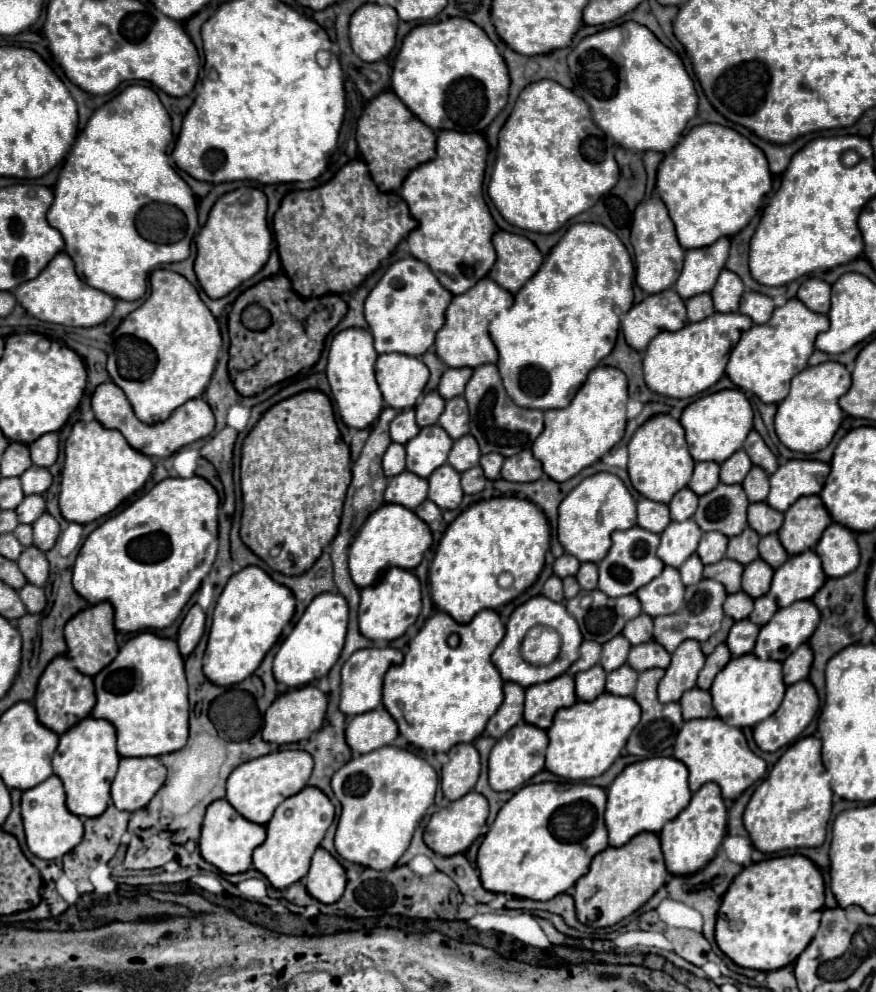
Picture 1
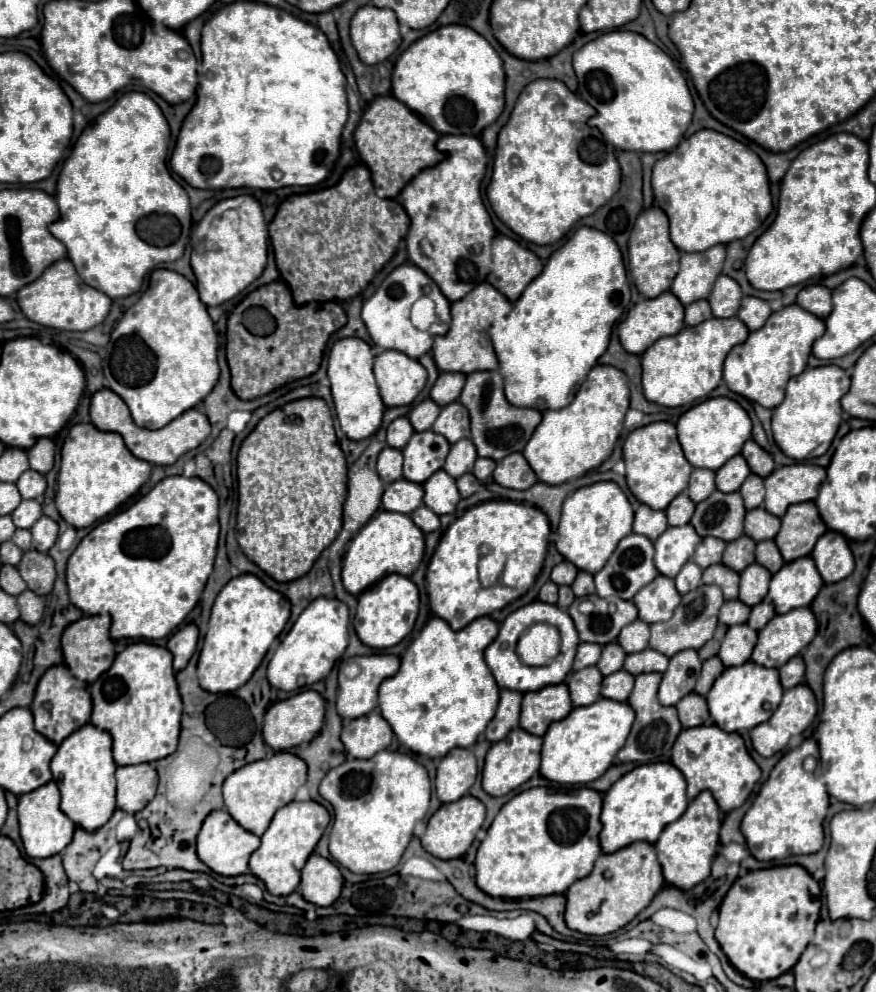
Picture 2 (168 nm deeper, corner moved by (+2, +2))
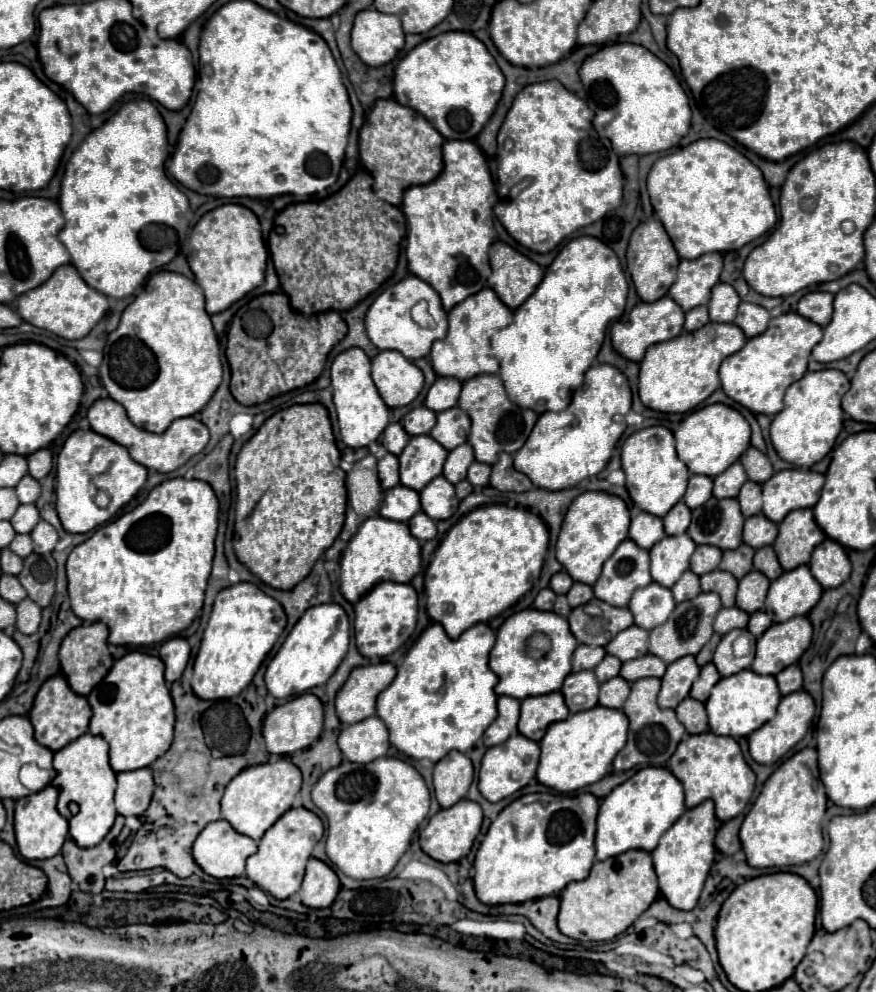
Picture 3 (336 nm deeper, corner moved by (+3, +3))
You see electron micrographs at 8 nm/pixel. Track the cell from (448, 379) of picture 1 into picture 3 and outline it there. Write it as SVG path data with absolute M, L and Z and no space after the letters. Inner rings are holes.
M437 378L437 382L429 388L425 406L433 412L449 410L457 404L461 392L461 382L457 378Z

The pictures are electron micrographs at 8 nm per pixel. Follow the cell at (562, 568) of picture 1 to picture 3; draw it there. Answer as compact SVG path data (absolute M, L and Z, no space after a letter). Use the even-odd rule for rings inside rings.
M557 572L553 578L551 578L551 584L549 588L555 592L555 594L567 594L569 588L573 586L573 580L567 572Z

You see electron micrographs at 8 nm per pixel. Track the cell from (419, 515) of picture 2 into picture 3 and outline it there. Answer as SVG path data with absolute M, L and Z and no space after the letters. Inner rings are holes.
M417 512L409 520L409 530L419 542L427 542L437 536L437 526L433 520L429 520L429 516L425 516L425 512Z

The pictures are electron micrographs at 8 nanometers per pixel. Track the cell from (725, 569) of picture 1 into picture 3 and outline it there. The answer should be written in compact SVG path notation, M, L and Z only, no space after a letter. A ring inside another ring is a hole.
M713 570L705 576L701 576L701 590L703 592L717 592L721 596L721 602L725 608L735 606L735 594L737 594L737 580L733 574L723 570Z

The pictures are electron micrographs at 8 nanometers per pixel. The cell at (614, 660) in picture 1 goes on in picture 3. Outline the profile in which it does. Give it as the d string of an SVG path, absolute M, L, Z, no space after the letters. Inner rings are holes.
M605 656L603 662L595 668L595 676L603 684L603 682L619 676L619 670L621 670L621 662L615 656Z

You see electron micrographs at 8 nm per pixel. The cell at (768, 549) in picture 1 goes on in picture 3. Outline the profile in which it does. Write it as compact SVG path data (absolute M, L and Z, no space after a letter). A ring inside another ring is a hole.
M771 546L759 548L755 552L753 568L759 570L759 572L763 572L769 580L777 580L777 576L781 576L781 572L783 572L783 568L781 568L781 564L779 564L779 560L777 560L777 556L775 556L775 552L773 552Z

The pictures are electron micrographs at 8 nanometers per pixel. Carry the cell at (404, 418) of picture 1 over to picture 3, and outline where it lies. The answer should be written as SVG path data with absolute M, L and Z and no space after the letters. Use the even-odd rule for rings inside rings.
M389 424L381 436L381 444L395 456L401 454L407 442L409 442L409 434L403 430L401 424Z

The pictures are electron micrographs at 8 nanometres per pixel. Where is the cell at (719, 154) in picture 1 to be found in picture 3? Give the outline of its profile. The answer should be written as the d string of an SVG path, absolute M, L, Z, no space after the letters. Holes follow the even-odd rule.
M705 138L661 156L649 176L647 192L655 216L663 222L673 246L685 260L707 252L733 252L767 234L775 222L775 206L761 170L725 142Z

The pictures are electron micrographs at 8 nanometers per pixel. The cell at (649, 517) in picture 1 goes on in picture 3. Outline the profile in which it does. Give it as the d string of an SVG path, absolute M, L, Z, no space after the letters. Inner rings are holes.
M639 512L633 520L631 520L631 528L629 528L629 538L643 550L653 548L653 544L657 544L657 540L661 540L661 536L665 536L663 530L663 520L647 514L647 512Z

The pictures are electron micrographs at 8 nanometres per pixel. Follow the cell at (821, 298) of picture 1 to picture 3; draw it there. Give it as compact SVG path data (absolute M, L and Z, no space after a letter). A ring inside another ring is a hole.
M809 292L797 304L797 314L825 328L833 314L833 294L829 292Z

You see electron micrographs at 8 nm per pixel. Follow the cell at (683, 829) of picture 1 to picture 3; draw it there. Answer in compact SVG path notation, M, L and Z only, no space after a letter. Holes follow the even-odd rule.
M705 800L703 804L687 810L659 840L659 846L651 852L655 872L659 878L659 890L669 904L677 910L693 910L697 906L699 894L703 890L705 878L709 874L709 868L715 860L715 834L717 834L719 822L715 818L713 802Z

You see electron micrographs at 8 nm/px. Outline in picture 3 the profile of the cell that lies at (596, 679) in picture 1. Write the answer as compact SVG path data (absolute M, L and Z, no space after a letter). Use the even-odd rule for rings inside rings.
M591 670L569 674L561 688L561 694L563 694L565 704L571 714L595 708L597 692L599 692L599 682Z

